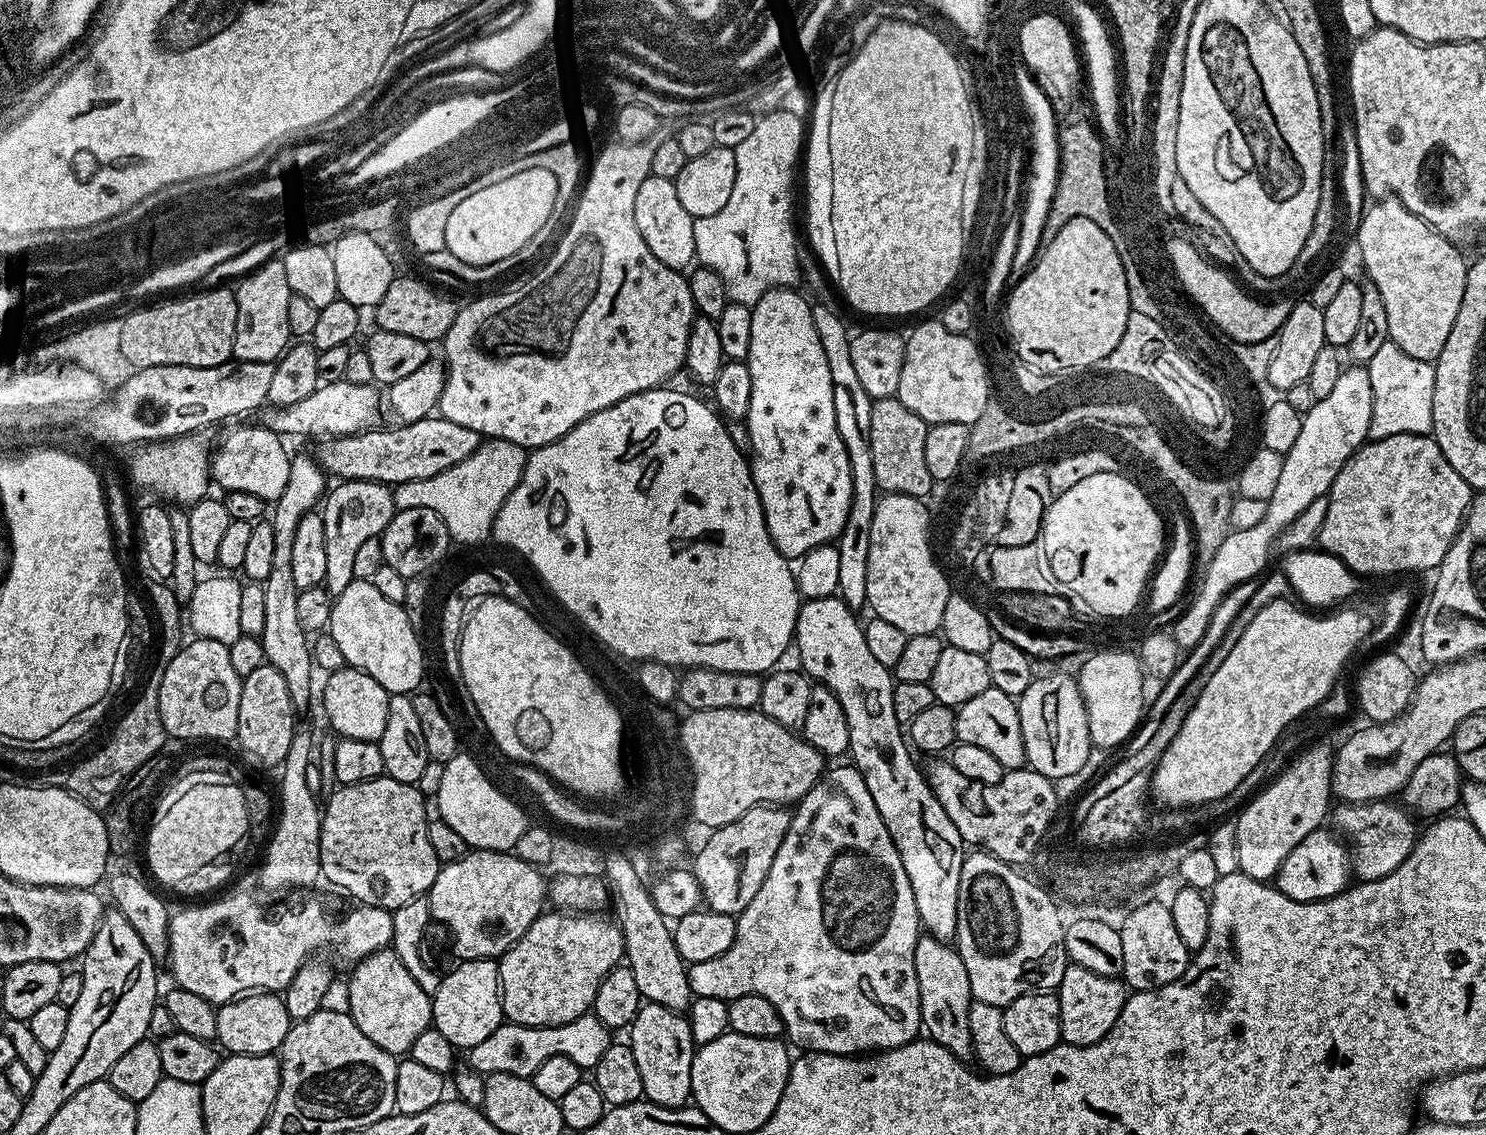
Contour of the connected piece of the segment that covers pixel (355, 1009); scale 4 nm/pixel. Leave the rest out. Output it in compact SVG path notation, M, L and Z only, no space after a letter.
M391 947L378 950L351 965L352 977L347 977L350 994L348 1015L382 1050L393 1054L411 1053L418 1034L422 1034L432 1024L432 998L430 993L422 990L410 970L402 966L402 958Z

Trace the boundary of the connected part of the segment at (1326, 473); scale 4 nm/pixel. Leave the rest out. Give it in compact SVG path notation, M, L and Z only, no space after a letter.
M1348 366L1330 394L1317 400L1309 412L1303 413L1302 430L1298 430L1294 446L1290 446L1283 457L1278 483L1273 486L1274 494L1266 498L1268 504L1265 514L1253 528L1238 528L1229 533L1222 546L1216 550L1214 558L1203 569L1204 581L1200 584L1200 593L1193 598L1192 605L1177 618L1176 628L1171 629L1171 634L1181 649L1188 650L1203 638L1216 607L1223 602L1224 595L1231 588L1236 588L1247 580L1255 581L1269 567L1268 555L1272 552L1272 543L1275 540L1277 543L1283 537L1290 522L1294 522L1294 518L1298 518L1298 514L1302 514L1302 510L1306 510L1306 506L1310 506L1314 498L1327 497L1334 478L1338 478L1338 470L1342 470L1345 462L1368 440L1373 406L1374 390L1370 390L1367 367Z

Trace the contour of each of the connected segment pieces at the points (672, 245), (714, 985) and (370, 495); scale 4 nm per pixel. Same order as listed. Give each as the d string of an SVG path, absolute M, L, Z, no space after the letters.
M650 175L642 186L638 186L638 196L634 198L634 222L638 224L638 234L646 238L646 246L650 246L650 254L654 254L658 262L684 270L695 261L694 218L686 213L678 199L673 181Z
M851 766L845 768L829 767L826 776L832 780L844 780L840 788L833 792L823 792L820 786L812 788L795 805L792 821L782 838L782 846L778 846L778 854L774 854L774 862L770 862L770 870L766 874L766 882L762 882L762 890L750 898L750 906L742 910L736 917L736 941L726 950L726 954L718 954L718 958L710 958L710 962L698 962L688 968L688 981L692 987L693 997L705 996L730 1001L739 996L754 994L766 998L784 1023L787 1039L810 1052L829 1052L839 1056L871 1054L885 1048L900 1048L921 1035L920 995L918 994L918 978L914 970L914 946L922 935L922 925L918 906L914 902L914 890L910 890L910 878L906 878L906 866L902 866L902 858L890 838L890 830L886 830L886 822L882 822L882 814L878 814L878 806L874 806L874 798L870 798L870 790L866 790L866 782L860 777L860 771Z
M346 480L337 483L337 488L327 493L322 504L326 526L326 578L323 587L334 598L350 586L354 578L354 558L365 542L377 539L384 531L397 506L392 497L393 489L386 484L369 480Z

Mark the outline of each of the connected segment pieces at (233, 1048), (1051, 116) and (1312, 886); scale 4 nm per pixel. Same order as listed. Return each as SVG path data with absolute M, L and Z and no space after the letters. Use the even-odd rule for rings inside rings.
M257 990L217 1007L216 1040L221 1049L225 1048L225 1053L234 1056L271 1056L279 1053L293 1023L284 1005L283 995Z
M1018 72L1018 78L1020 78L1020 87L1024 88L1024 96L1026 96L1026 100L1030 104L1030 112L1032 112L1034 126L1036 126L1038 160L1036 160L1036 180L1034 180L1030 210L1025 210L1021 213L1020 218L1022 222L1017 229L1019 241L1017 242L1017 250L1008 278L1008 284L1012 286L1025 276L1035 256L1039 253L1046 234L1044 230L1046 218L1049 216L1050 206L1052 205L1053 198L1056 196L1057 178L1060 171L1060 143L1056 109L1049 102L1049 99L1046 98L1045 92L1037 86L1037 82L1031 74L1024 76L1022 72Z
M1317 830L1311 832L1306 838L1302 838L1302 842L1298 842L1298 846L1294 846L1294 850L1290 850L1290 854L1286 854L1282 866L1276 871L1274 887L1282 894L1286 894L1286 898L1305 904L1311 900L1325 900L1336 896L1349 887L1349 849L1345 845L1343 848L1339 844L1341 841L1331 831L1329 831L1330 833L1324 831Z

